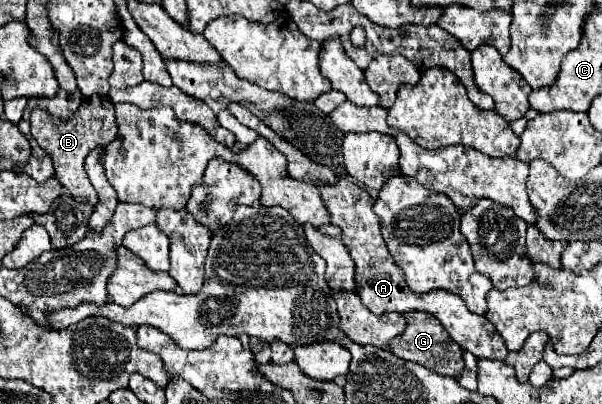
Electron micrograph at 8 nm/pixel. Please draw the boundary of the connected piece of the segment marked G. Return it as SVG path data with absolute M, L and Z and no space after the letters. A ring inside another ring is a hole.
M405 312L403 314L407 320L407 326L403 330L401 336L395 336L393 340L389 340L387 350L393 352L395 356L399 356L401 360L407 362L417 362L433 372L439 372L443 376L459 376L459 372L463 370L463 358L461 358L461 348L457 346L455 340L451 340L451 336L445 332L445 328L441 328L439 320L429 316L429 312Z

